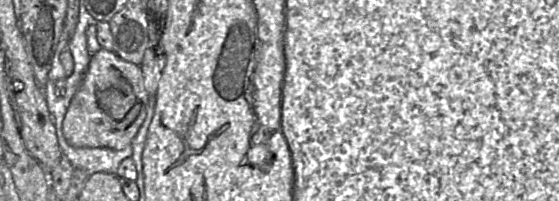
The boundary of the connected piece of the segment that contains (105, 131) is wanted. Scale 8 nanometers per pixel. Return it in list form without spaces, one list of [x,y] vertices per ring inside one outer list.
[[[101,48],[92,55],[83,81],[71,100],[62,123],[62,132],[73,147],[122,150],[130,145],[146,115],[148,92],[140,65],[119,58]]]

